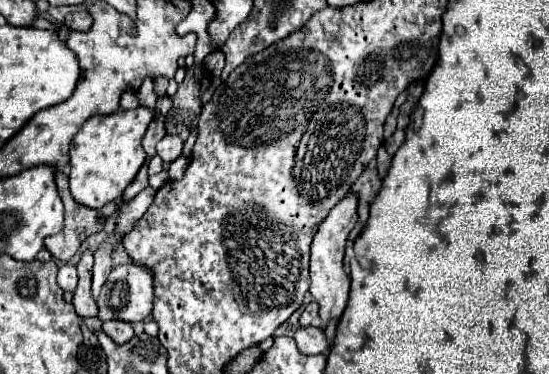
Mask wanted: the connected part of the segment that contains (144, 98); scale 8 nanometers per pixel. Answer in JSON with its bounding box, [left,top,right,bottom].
[137,77,157,109]

